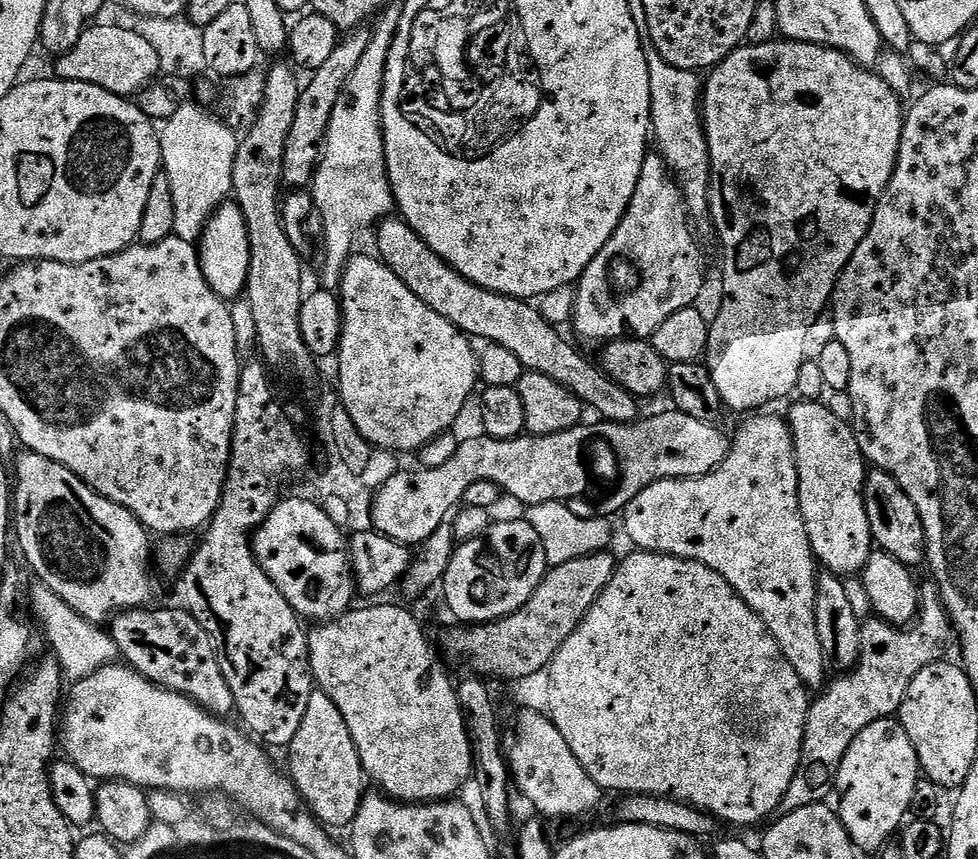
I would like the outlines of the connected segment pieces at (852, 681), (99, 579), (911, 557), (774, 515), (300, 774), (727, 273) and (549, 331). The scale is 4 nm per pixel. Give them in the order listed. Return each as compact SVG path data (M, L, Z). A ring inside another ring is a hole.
M932 582L925 588L923 585L916 618L911 624L897 627L879 618L869 618L863 621L860 636L860 657L855 668L837 675L837 680L833 684L831 681L817 695L821 696L808 705L798 770L780 803L780 816L794 814L794 810L802 810L802 806L825 803L832 788L834 792L837 787L842 758L846 758L850 742L854 742L870 722L895 717L906 698L906 690L910 690L910 682L914 682L926 666L941 663L947 657L944 655L948 647L954 644L952 619Z
M24 450L15 460L14 540L20 543L20 552L25 562L36 571L39 583L62 598L82 618L99 626L107 625L118 612L145 607L152 596L148 564L150 568L154 548L148 545L150 533L139 518L130 510L98 495L69 468L42 454Z
M872 470L864 478L864 505L866 518L870 518L870 530L875 547L879 551L890 554L913 570L919 569L919 564L925 563L928 554L928 539L922 526L922 518L910 502L910 498L898 486L898 482L889 472Z
M768 414L745 419L748 421L737 430L736 437L731 437L726 458L710 474L696 476L693 480L659 480L623 505L624 532L636 543L633 545L639 551L661 552L664 556L693 560L726 578L732 589L756 611L758 618L762 618L804 687L820 690L826 684L826 657L815 625L818 561L812 553L812 543L806 534L806 522L800 509L800 483L792 429L783 415L764 415Z
M314 690L310 694L302 726L298 726L298 734L294 734L289 742L286 755L287 775L300 791L312 815L329 830L351 829L366 795L366 777L354 738L350 738L346 718L342 718L342 710L334 706L326 693Z
M775 38L776 40L768 40L765 44L745 43L739 48L735 48L727 58L721 62L716 68L711 69L707 73L706 79L702 84L702 119L704 122L704 133L706 134L706 142L708 143L708 153L710 154L710 166L712 167L713 177L718 181L720 179L720 196L724 199L724 220L725 224L720 224L716 228L716 232L720 235L720 248L724 251L724 301L720 304L720 309L716 312L716 320L711 321L708 329L708 350L706 353L706 367L708 373L712 376L714 386L720 395L721 405L725 409L729 408L732 412L748 412L744 414L752 414L757 410L764 410L767 404L772 404L775 400L780 400L783 396L788 396L796 392L796 383L798 382L798 374L802 370L802 366L806 363L806 349L804 343L810 334L810 326L814 326L817 320L825 315L826 309L829 307L832 292L836 289L838 278L842 274L842 270L850 262L850 258L854 254L854 250L858 250L858 246L862 242L862 238L868 233L870 222L874 218L874 210L878 206L878 202L882 198L882 194L886 190L886 186L890 182L890 178L896 169L896 159L900 153L900 135L904 129L904 116L902 115L902 102L894 94L894 90L890 90L890 86L886 86L886 82L875 71L869 70L867 67L856 63L852 57L847 56L845 52L839 52L836 48L824 48L821 44L803 44L797 40L785 40L783 38Z
M385 218L375 225L377 248L375 251L386 267L394 270L394 274L398 274L398 278L402 278L402 282L406 282L406 286L410 286L411 292L418 294L418 298L422 298L422 302L426 302L426 306L430 306L430 310L442 314L442 318L446 318L446 322L450 322L465 336L475 338L477 341L479 341L478 339L489 340L492 343L489 345L514 354L527 371L537 372L566 386L580 399L581 404L587 406L591 411L593 408L600 415L597 417L601 421L609 424L630 424L641 415L640 408L636 405L639 404L637 397L631 396L621 384L615 384L593 361L592 365L574 345L567 344L556 333L555 326L538 309L532 308L536 306L527 300L515 300L512 296L503 296L470 282L457 268L450 267L404 219L392 219Z

